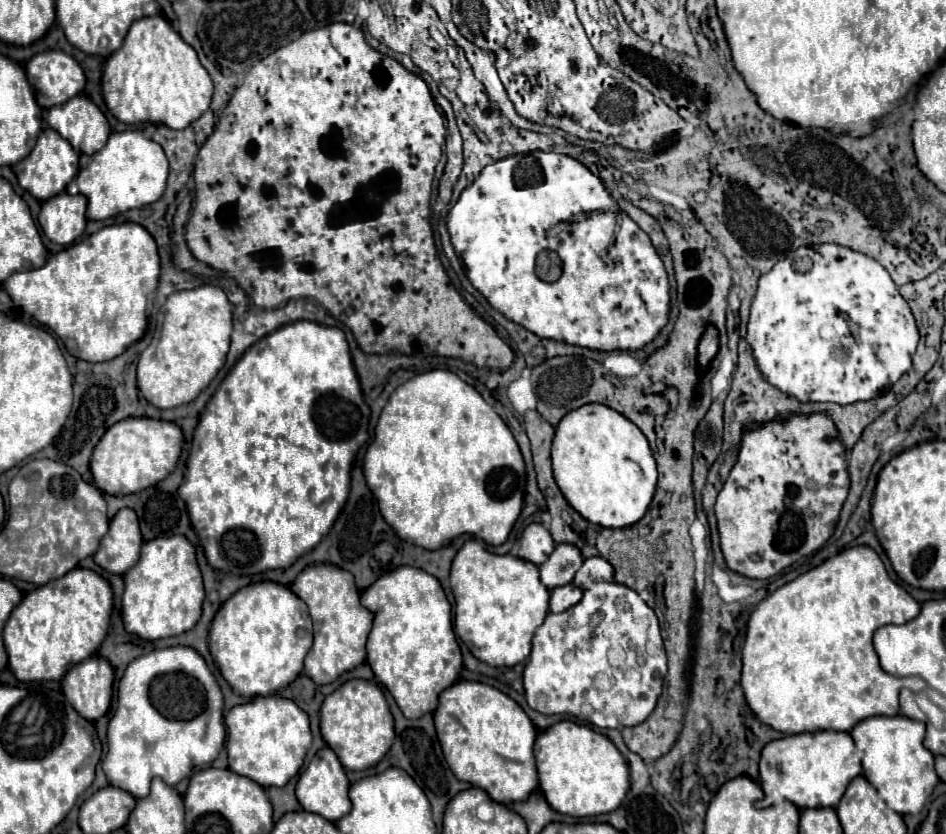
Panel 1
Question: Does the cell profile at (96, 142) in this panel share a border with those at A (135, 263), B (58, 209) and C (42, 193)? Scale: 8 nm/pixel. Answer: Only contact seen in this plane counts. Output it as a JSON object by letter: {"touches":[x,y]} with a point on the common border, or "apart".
{"A":"apart","B":"apart","C":{"touches":[63,138]}}

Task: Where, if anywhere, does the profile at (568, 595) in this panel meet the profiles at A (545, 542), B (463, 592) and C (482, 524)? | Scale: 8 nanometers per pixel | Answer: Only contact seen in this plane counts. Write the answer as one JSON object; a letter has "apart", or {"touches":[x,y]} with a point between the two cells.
{"A":"apart","B":{"touches":[548,601]},"C":"apart"}

